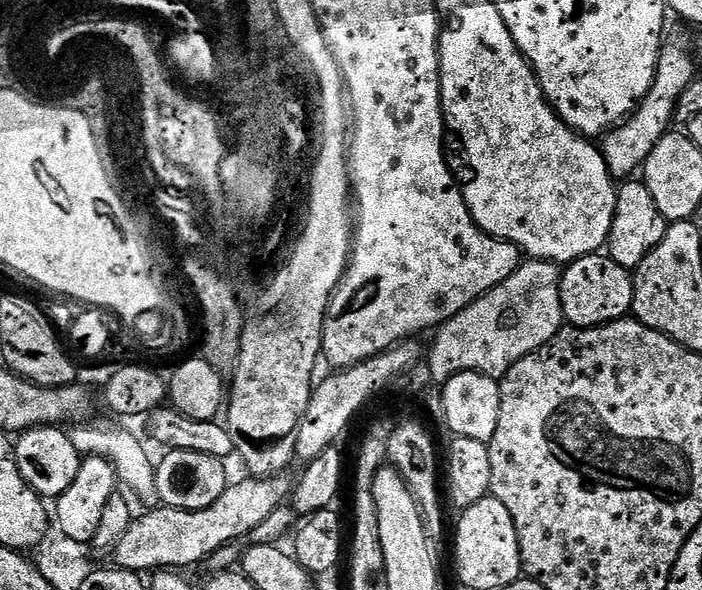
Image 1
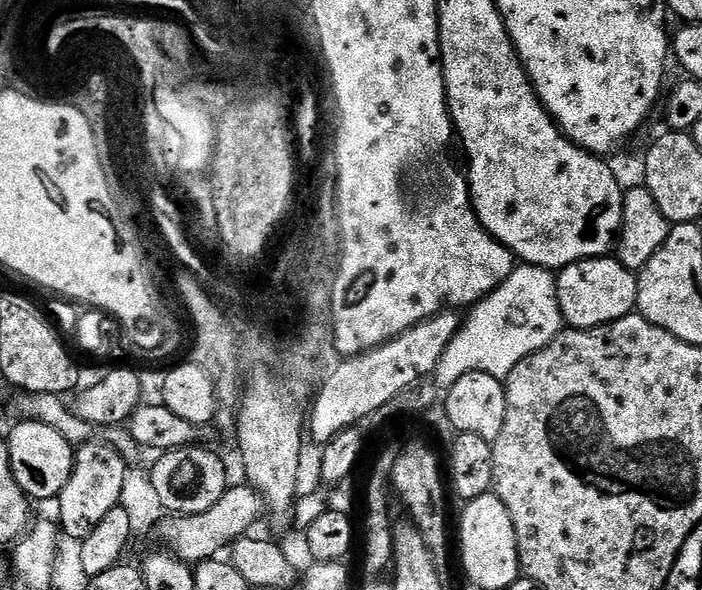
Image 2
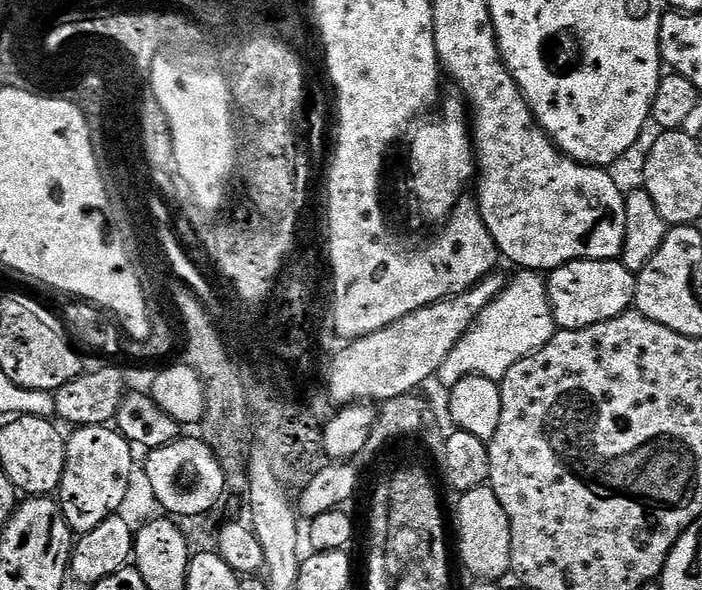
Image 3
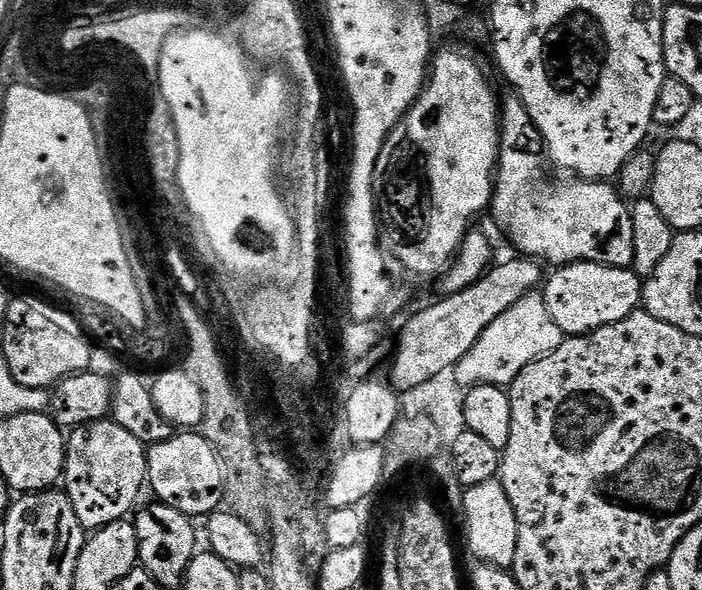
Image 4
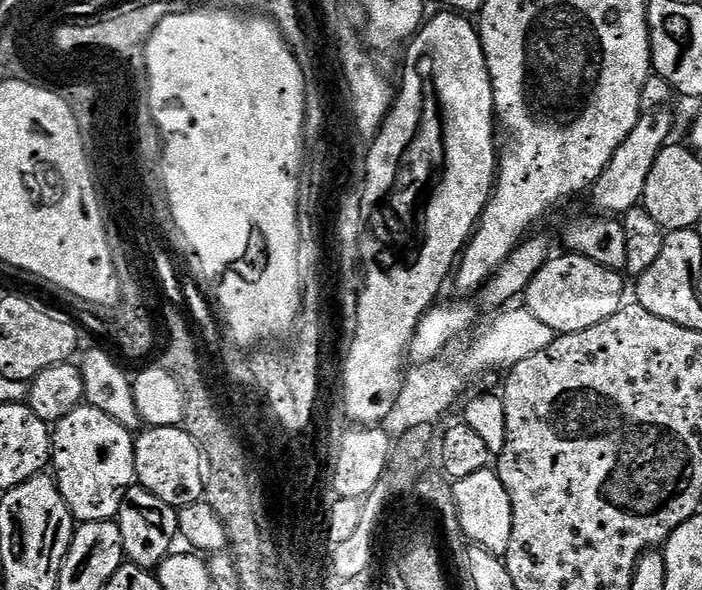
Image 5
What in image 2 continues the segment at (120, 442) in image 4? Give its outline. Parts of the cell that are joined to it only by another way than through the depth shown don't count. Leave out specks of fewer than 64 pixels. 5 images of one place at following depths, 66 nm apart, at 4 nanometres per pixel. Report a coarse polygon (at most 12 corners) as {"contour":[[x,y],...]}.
{"contour":[[96,438],[75,449],[58,524],[79,542],[118,507],[129,465]]}

